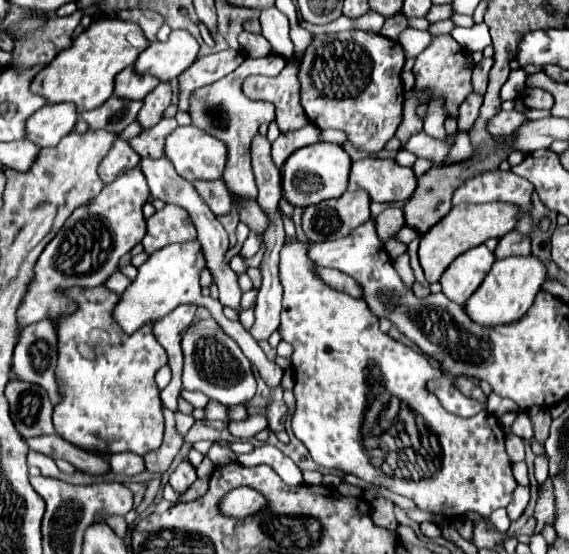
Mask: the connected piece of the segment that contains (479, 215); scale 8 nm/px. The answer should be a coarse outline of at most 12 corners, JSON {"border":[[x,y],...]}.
{"border":[[510,203],[456,205],[420,237],[436,283],[464,251],[516,225]]}

